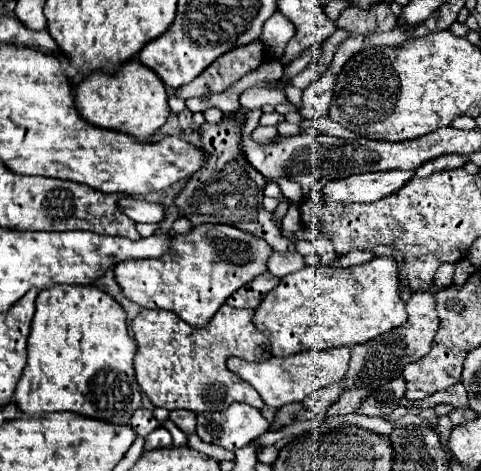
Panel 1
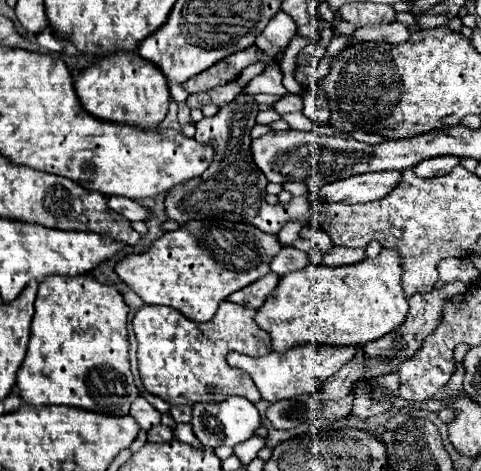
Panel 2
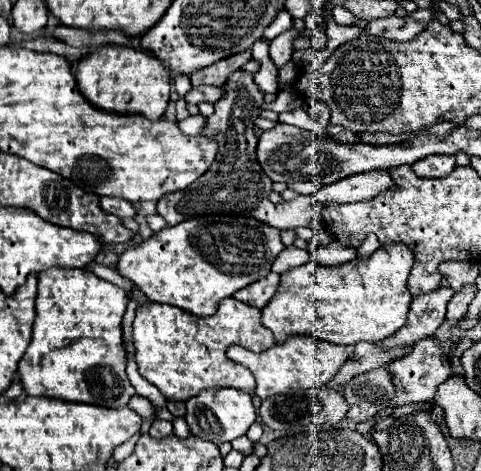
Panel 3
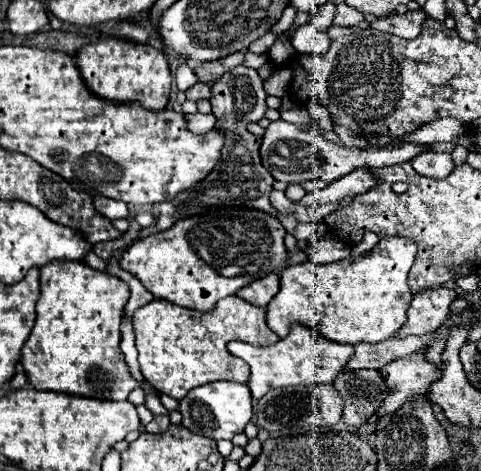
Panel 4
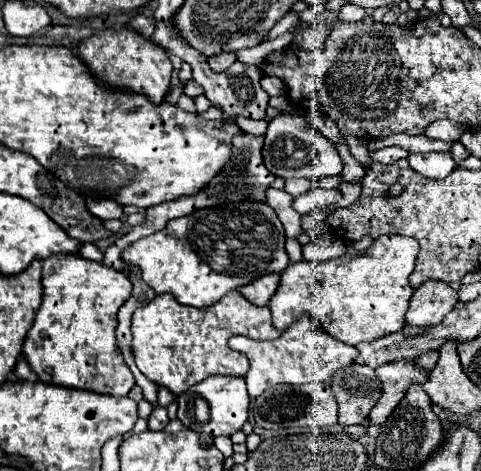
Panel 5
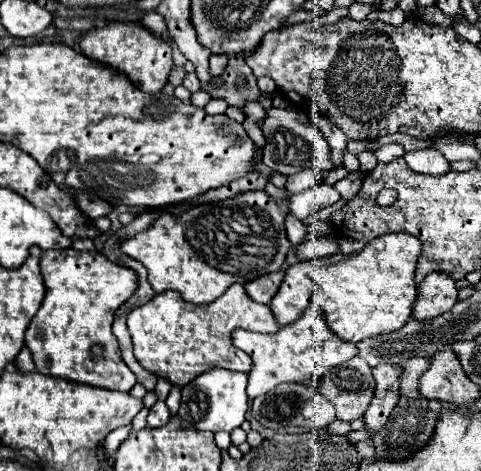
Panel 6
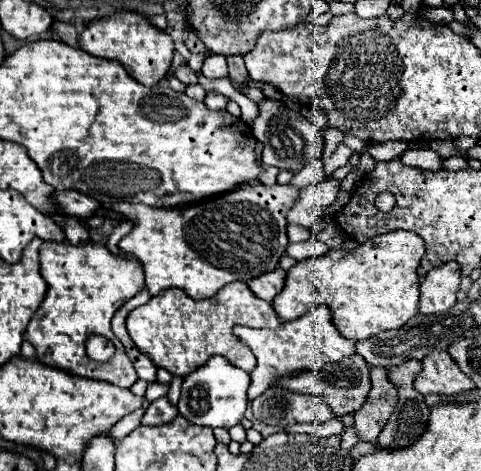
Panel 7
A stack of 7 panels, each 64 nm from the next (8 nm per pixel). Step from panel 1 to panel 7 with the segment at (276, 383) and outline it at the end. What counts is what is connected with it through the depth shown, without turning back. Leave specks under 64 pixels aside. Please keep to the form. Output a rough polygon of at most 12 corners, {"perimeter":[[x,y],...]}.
{"perimeter":[[326,306],[274,330],[236,326],[258,364],[248,400],[272,380],[356,352]]}

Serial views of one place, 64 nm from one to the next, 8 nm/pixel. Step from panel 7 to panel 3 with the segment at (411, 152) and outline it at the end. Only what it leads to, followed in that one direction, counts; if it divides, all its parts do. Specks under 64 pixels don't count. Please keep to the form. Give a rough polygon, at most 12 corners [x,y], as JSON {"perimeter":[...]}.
{"perimeter":[[432,154],[412,164],[422,178],[444,178],[456,166],[454,156]]}

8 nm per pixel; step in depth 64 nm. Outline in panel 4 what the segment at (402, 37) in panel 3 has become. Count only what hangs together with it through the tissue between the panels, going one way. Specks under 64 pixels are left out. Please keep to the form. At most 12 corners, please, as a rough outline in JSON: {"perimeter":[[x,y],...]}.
{"perimeter":[[424,10],[376,18],[372,28],[400,38],[420,34]]}

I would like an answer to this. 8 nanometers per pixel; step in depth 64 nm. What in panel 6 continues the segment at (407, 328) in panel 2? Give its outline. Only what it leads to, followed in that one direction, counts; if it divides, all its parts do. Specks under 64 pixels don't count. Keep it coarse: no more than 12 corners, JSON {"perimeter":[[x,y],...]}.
{"perimeter":[[432,272],[418,286],[412,316],[426,320],[458,300],[450,274]]}

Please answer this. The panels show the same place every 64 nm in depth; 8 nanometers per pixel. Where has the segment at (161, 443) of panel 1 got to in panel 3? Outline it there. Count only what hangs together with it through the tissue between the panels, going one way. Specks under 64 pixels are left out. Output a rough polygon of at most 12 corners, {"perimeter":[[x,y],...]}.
{"perimeter":[[156,418],[150,426],[152,438],[164,438],[172,432],[172,422]]}

